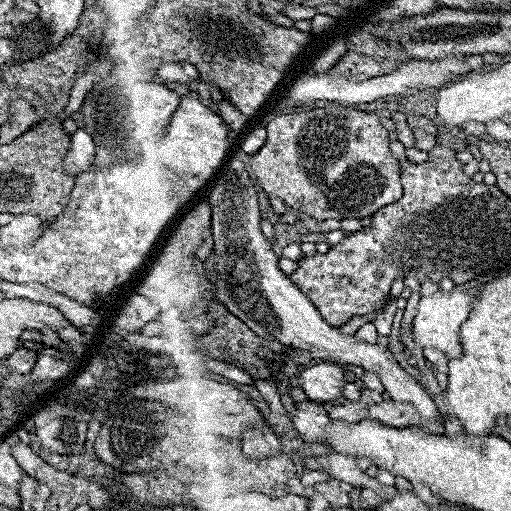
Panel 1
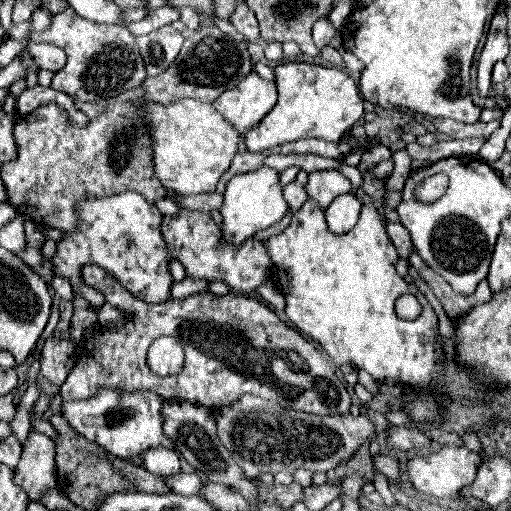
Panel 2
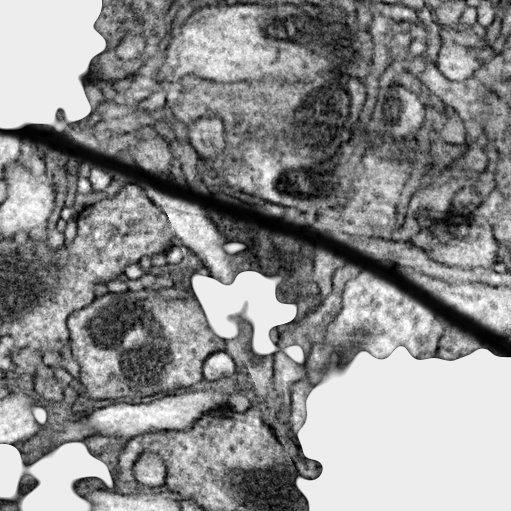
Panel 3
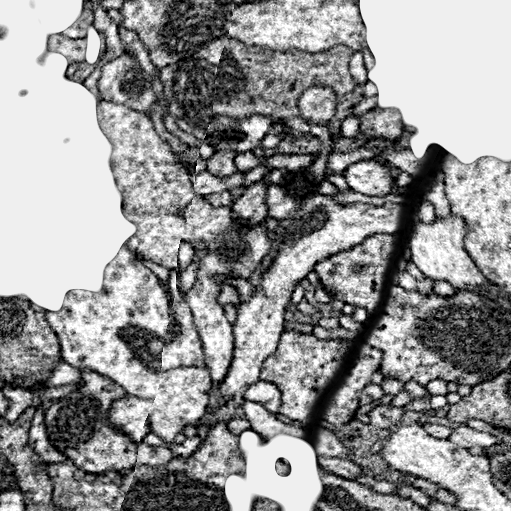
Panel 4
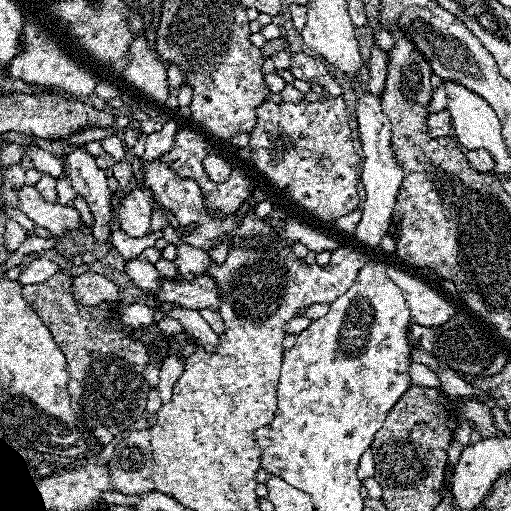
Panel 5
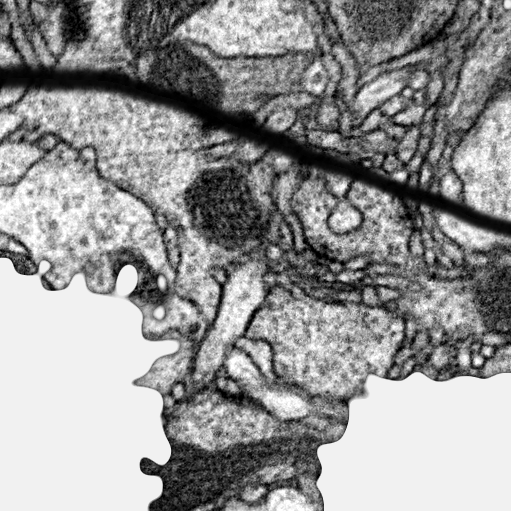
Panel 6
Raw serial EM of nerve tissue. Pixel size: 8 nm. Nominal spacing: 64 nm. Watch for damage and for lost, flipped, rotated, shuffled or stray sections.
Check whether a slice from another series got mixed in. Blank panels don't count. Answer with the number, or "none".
2

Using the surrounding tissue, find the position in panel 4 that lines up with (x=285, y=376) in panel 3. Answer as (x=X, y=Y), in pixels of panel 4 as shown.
(x=219, y=362)

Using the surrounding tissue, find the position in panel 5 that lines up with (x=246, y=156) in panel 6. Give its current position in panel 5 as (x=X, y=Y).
(x=204, y=288)

